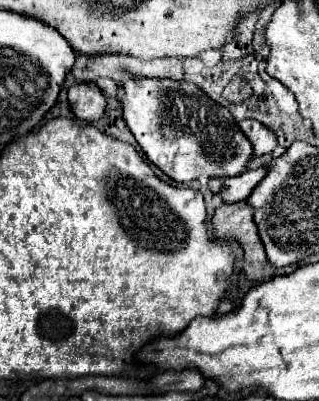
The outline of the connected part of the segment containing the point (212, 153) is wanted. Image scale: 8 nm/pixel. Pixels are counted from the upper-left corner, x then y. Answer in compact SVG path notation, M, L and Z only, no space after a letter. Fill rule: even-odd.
M123 74L121 116L145 156L175 182L189 182L197 176L227 178L245 170L251 160L251 144L239 130L231 112L213 102L193 82L135 78Z

